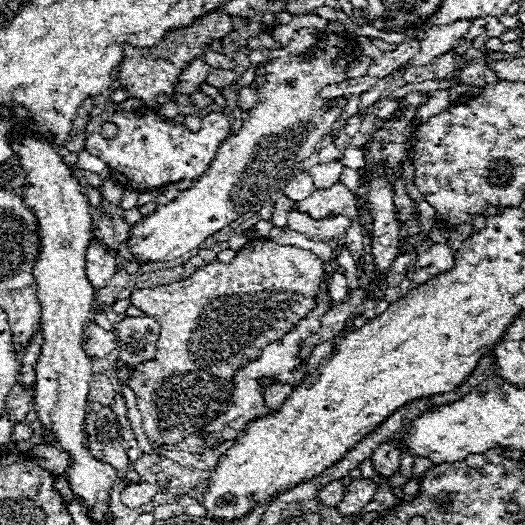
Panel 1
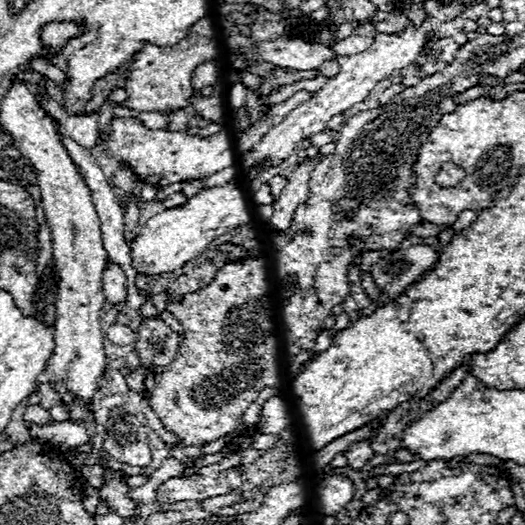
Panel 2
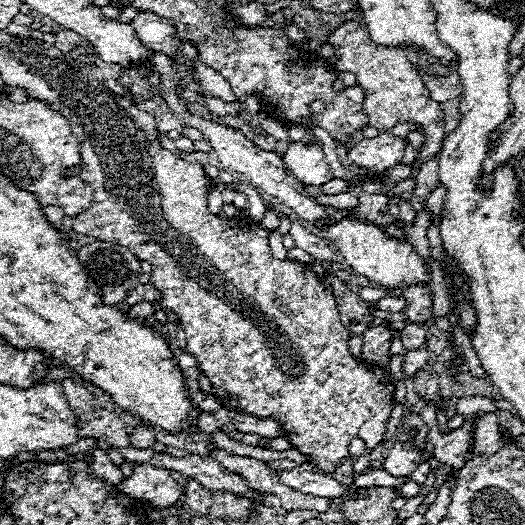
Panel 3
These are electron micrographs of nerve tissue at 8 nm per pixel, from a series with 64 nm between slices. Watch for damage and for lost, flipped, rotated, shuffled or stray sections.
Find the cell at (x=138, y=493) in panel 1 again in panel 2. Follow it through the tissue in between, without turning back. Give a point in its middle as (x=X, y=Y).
(x=183, y=488)

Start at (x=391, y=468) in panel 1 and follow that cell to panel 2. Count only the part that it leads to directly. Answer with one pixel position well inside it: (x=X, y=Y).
(x=360, y=453)

